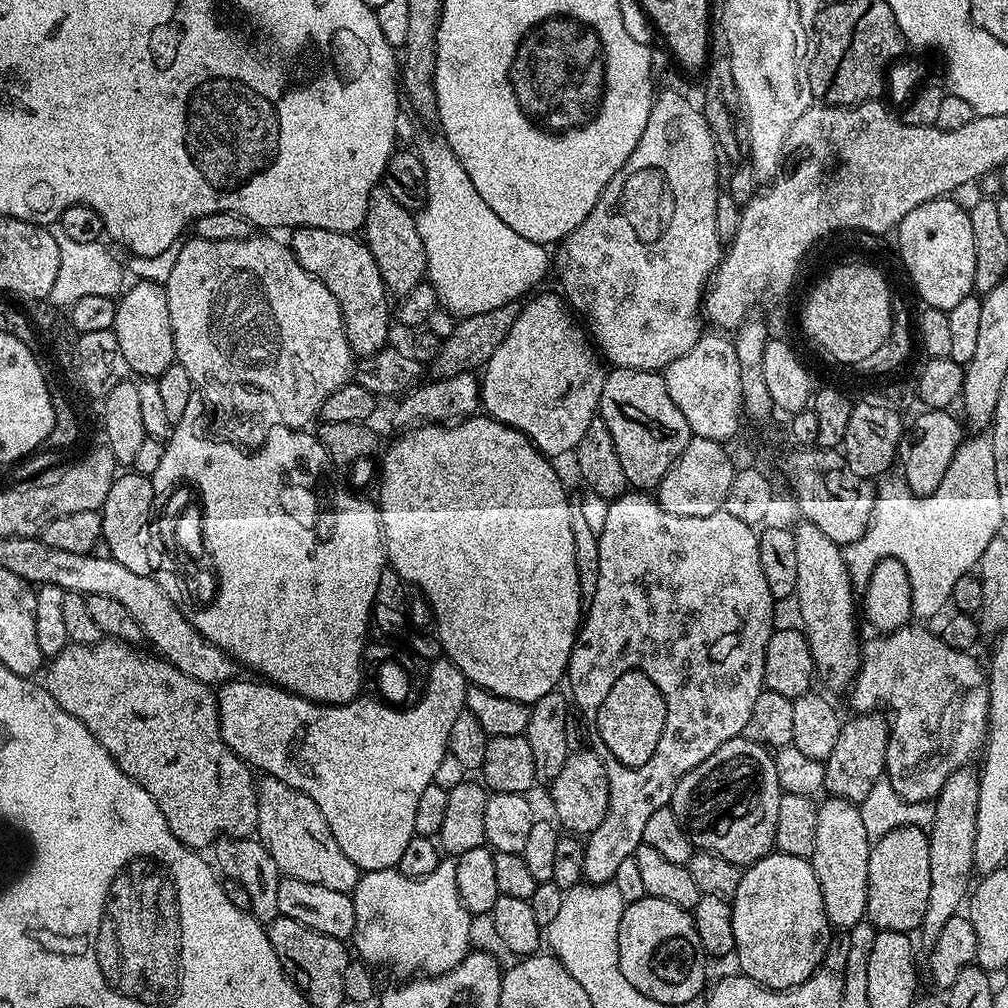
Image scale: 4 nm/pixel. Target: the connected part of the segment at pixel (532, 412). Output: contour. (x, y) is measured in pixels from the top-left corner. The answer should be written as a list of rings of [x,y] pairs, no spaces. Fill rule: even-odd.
[[[544,292],[541,296],[535,296],[527,301],[528,305],[525,303],[521,307],[520,313],[514,318],[514,326],[510,326],[510,334],[502,338],[502,346],[494,350],[484,365],[480,380],[480,402],[487,415],[526,433],[539,452],[549,458],[557,458],[567,452],[568,455],[575,453],[578,442],[582,442],[582,434],[586,434],[590,422],[597,419],[606,368],[563,295]]]

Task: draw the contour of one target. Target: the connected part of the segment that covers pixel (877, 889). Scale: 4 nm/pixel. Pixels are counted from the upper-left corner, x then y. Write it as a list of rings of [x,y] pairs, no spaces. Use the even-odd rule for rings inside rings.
[[[899,831],[877,839],[868,854],[867,919],[885,932],[915,933],[926,914],[928,901],[928,845],[900,840]]]

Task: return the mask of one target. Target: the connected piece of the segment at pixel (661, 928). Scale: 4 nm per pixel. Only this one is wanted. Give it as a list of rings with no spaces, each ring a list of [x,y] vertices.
[[[647,894],[625,907],[618,926],[618,962],[620,973],[634,990],[666,1006],[690,1002],[705,991],[704,960],[706,953],[700,947],[689,909]]]

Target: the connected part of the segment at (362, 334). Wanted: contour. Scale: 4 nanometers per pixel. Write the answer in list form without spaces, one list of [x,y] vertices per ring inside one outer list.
[[[298,228],[291,233],[290,247],[296,260],[309,274],[318,278],[340,307],[344,329],[353,357],[363,358],[381,352],[389,343],[388,316],[390,320],[390,293],[384,287],[384,279],[363,239],[347,232]]]

